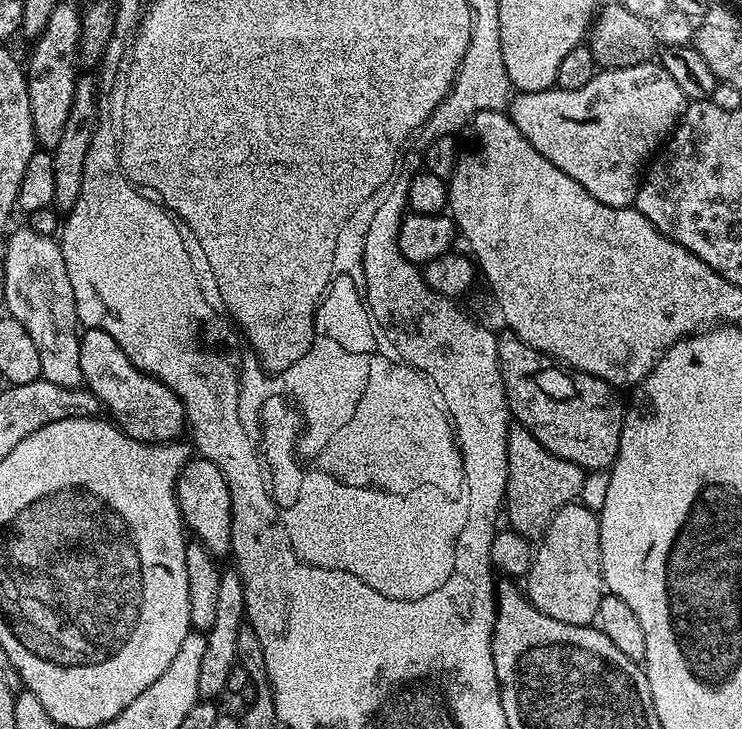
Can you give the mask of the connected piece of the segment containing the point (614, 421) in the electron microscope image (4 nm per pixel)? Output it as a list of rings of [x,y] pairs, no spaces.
[[[501,331],[496,341],[504,393],[515,423],[530,430],[550,454],[566,462],[574,462],[585,470],[611,469],[626,411],[625,401],[620,401],[621,393],[602,378],[553,360],[513,332]]]

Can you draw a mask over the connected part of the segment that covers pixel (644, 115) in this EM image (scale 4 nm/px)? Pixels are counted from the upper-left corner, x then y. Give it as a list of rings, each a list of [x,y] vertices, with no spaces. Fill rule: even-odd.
[[[649,62],[629,68],[610,68],[597,71],[596,77],[590,82],[586,82],[586,86],[582,86],[582,90],[562,90],[553,86],[544,92],[516,92],[511,97],[506,115],[512,119],[514,126],[518,126],[518,130],[524,135],[526,142],[530,142],[530,146],[534,146],[534,150],[538,150],[538,154],[542,154],[547,160],[554,162],[554,166],[558,166],[558,170],[570,174],[570,178],[574,178],[574,182],[578,182],[586,191],[594,194],[594,198],[598,198],[598,202],[606,202],[606,206],[615,208],[626,208],[635,205],[636,191],[640,189],[642,173],[645,171],[646,165],[653,159],[657,149],[672,135],[676,125],[680,123],[680,117],[683,116],[685,107],[686,98],[682,94],[682,90],[678,90],[674,78],[670,78],[670,74],[666,74],[663,63]]]

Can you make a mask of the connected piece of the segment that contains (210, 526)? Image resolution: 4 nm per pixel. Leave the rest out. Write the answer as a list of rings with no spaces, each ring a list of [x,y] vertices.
[[[203,458],[189,459],[176,479],[176,504],[187,531],[192,532],[214,558],[231,553],[231,498],[227,480],[218,465]]]

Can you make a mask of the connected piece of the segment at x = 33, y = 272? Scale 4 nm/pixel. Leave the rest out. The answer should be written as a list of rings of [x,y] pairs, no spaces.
[[[20,228],[8,240],[4,248],[4,304],[7,315],[13,316],[22,326],[26,326],[26,334],[38,349],[38,358],[42,361],[41,377],[46,382],[54,382],[57,386],[78,388],[83,385],[82,366],[78,363],[78,346],[80,332],[76,319],[76,303],[74,302],[74,286],[70,286],[70,274],[66,274],[66,262],[62,258],[62,250],[55,239],[43,236],[32,228]]]

